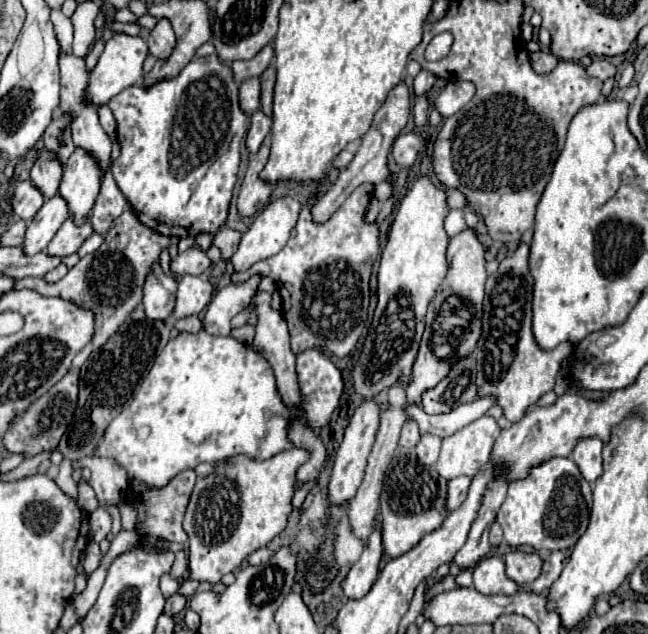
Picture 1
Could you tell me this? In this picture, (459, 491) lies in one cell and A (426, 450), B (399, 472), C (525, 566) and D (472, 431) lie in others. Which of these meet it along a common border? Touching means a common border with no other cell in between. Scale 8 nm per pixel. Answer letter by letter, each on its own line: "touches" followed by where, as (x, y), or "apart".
A: apart
B: touches (446, 497)
C: apart
D: touches (461, 475)

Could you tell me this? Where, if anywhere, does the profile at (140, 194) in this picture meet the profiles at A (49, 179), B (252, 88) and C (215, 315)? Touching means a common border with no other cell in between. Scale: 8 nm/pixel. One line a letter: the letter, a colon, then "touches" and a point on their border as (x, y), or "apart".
A: apart
B: touches (239, 102)
C: apart

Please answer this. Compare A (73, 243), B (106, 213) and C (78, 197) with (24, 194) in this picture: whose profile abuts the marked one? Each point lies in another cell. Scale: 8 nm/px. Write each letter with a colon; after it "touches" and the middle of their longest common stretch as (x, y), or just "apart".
A: apart
B: apart
C: apart

